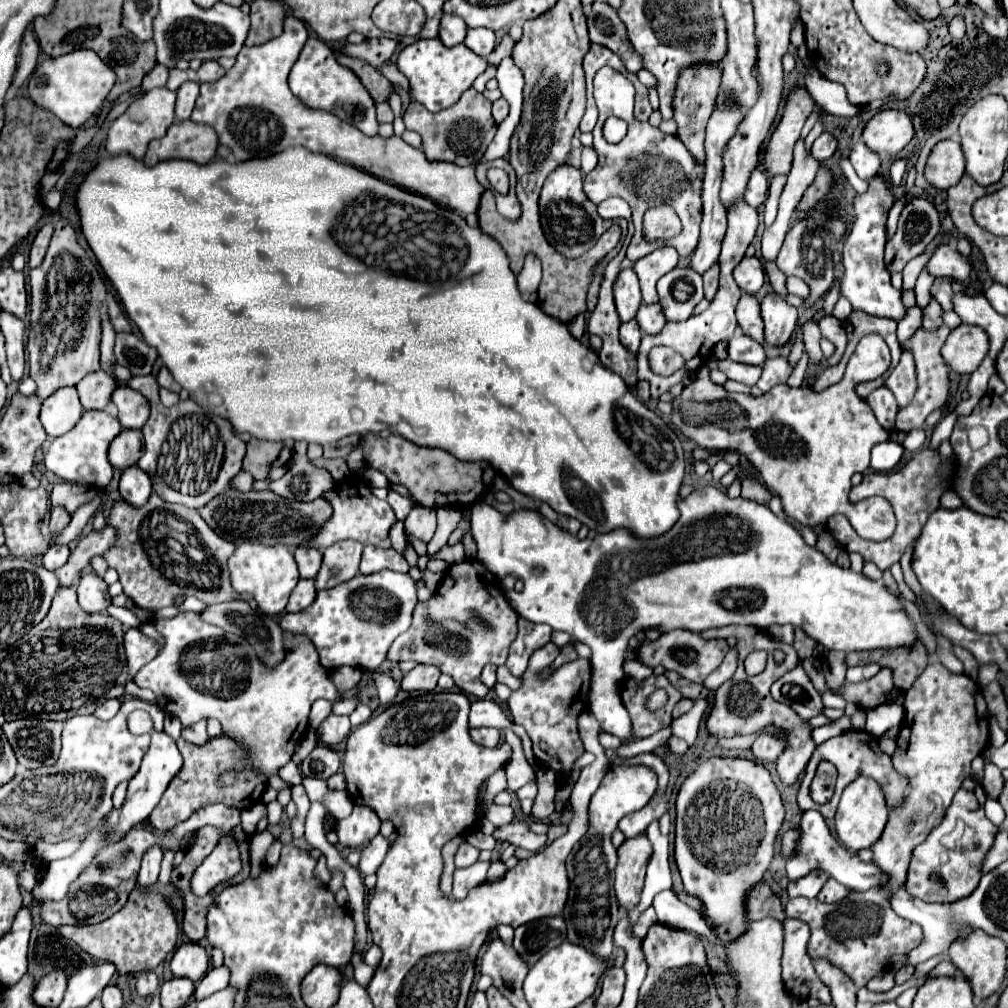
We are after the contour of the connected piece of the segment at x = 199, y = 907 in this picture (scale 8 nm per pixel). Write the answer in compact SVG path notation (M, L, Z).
M222 883L218 885L214 891L210 891L208 895L204 897L196 897L192 891L190 891L190 885L174 885L180 895L182 895L182 903L184 903L184 921L182 921L182 929L184 933L188 935L188 939L192 941L200 941L204 939L204 931L206 931L206 909L210 907L210 903L214 901L216 893L220 893L226 885L232 885L232 883Z

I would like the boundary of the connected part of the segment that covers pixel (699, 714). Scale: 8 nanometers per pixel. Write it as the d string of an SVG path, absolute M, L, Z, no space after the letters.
M706 699L696 701L694 707L686 715L682 715L682 717L678 717L678 719L672 721L672 735L682 737L688 746L691 747L696 740L698 725L700 725L700 721L706 715L706 709L708 709L708 701Z

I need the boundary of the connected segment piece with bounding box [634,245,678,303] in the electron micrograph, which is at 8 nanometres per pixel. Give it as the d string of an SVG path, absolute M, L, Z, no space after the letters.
M668 245L654 249L652 253L648 253L646 257L642 257L634 263L634 271L640 279L644 303L656 303L658 301L656 281L662 275L666 275L668 271L672 271L676 265L678 265L678 253L674 247L668 247Z

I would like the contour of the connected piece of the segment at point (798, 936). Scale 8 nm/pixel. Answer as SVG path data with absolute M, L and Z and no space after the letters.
M784 919L784 955L782 955L782 981L786 991L794 999L818 999L822 1003L830 1003L828 987L820 983L814 965L810 965L810 957L806 955L806 943L810 929L804 921Z

